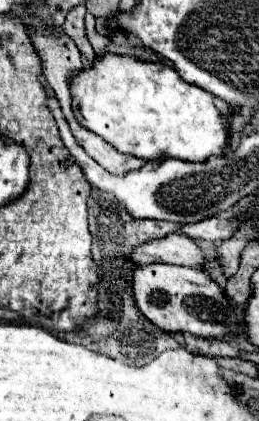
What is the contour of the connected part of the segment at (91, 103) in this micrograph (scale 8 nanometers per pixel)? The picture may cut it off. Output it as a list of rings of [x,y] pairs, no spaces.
[[[102,55],[80,75],[72,75],[72,111],[84,129],[100,135],[122,153],[152,161],[174,157],[184,161],[206,161],[210,155],[222,155],[228,143],[228,125],[216,109],[212,95],[198,85],[186,83],[180,75],[162,63],[146,63],[130,55]]]

